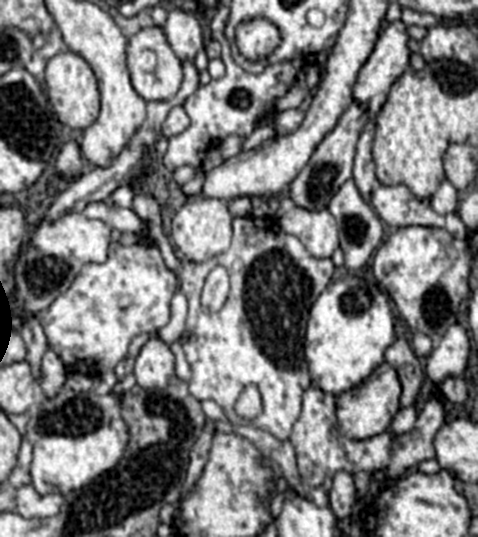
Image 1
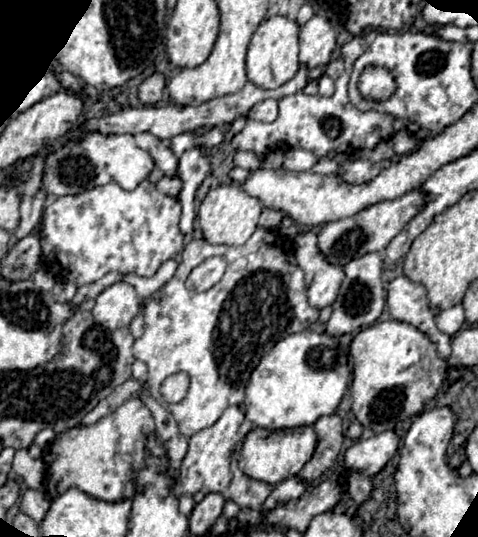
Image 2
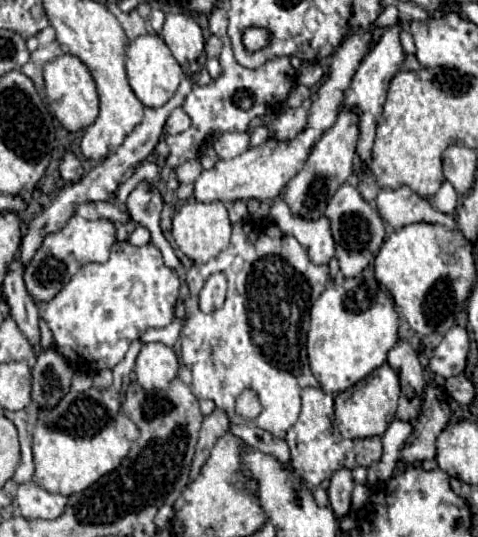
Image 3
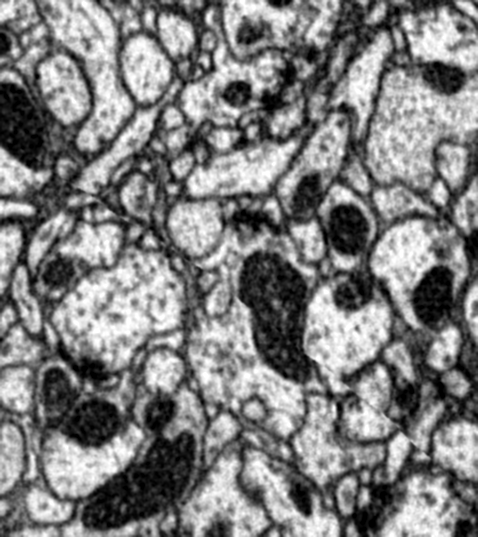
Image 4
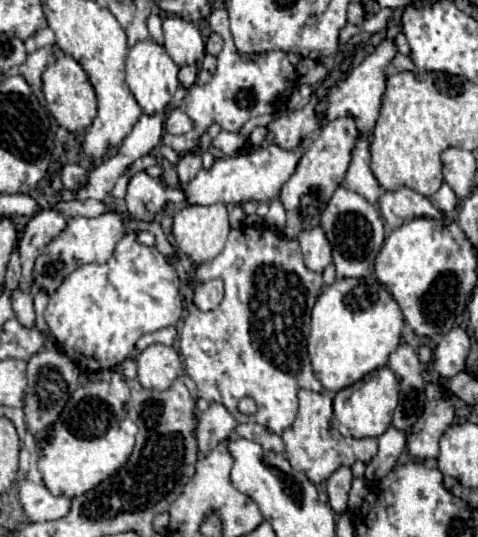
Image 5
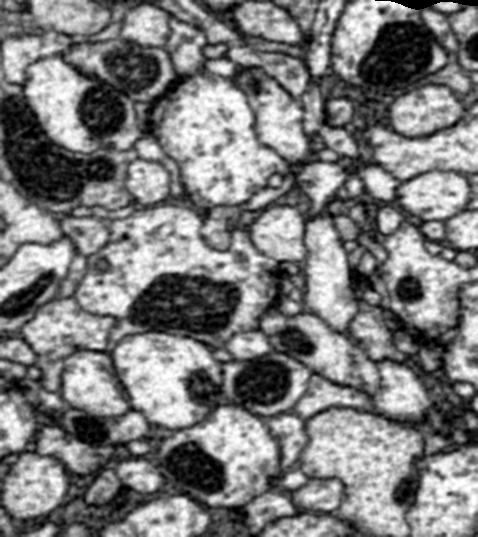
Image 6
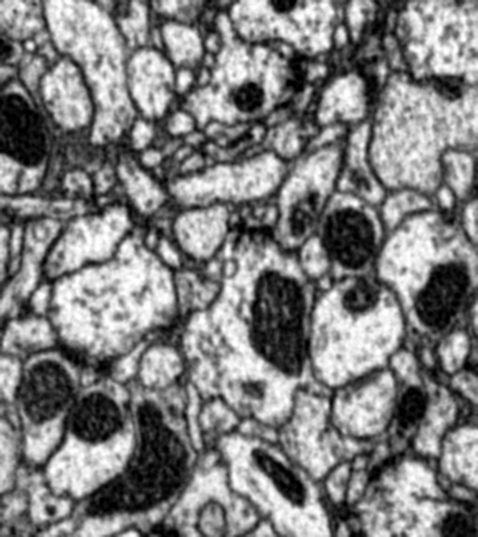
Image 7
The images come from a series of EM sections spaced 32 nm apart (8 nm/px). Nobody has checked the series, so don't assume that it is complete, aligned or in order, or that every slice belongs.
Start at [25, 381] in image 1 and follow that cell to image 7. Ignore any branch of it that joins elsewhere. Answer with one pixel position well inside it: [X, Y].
[1, 375]

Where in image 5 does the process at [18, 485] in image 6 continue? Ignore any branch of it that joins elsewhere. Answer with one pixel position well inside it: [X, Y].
[471, 454]

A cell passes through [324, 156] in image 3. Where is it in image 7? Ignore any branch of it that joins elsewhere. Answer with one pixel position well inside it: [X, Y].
[301, 199]

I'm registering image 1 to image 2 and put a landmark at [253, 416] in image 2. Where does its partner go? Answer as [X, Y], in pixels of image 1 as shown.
[330, 386]

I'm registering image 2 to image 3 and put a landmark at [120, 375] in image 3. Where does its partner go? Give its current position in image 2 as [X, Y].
[82, 295]

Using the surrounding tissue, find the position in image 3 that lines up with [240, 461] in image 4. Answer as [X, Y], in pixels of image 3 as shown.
[234, 456]

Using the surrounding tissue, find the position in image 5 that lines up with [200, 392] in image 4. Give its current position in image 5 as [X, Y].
[194, 387]

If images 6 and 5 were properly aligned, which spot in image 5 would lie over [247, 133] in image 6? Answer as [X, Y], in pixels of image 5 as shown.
[103, 271]

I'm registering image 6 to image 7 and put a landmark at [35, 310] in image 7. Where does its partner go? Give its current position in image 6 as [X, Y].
[213, 62]

